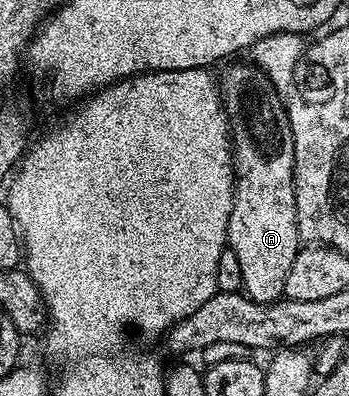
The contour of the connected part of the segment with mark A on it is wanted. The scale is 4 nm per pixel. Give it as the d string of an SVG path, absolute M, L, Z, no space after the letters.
M233 62L228 72L222 79L222 102L227 110L230 120L230 134L232 137L232 166L236 176L236 186L232 193L232 208L230 209L230 221L228 222L228 242L227 250L238 257L238 265L242 269L242 291L249 299L256 303L274 303L281 298L286 285L286 273L290 273L290 265L294 265L294 257L302 250L302 240L298 233L298 217L296 216L296 186L294 185L294 137L290 129L290 121L285 104L280 104L280 99L276 96L277 88L268 80L267 75L255 65L247 67L244 63Z

